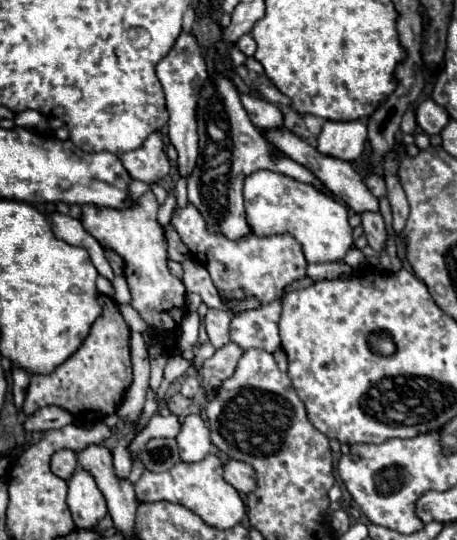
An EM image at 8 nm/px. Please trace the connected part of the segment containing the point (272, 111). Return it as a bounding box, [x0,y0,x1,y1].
[241,95,283,127]

